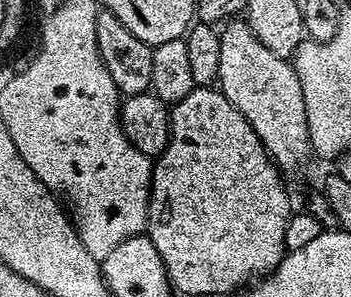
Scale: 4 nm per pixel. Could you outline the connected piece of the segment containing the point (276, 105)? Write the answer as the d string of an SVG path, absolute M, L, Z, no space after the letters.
M230 19L219 35L219 91L239 114L243 114L243 118L247 118L247 122L251 122L255 134L259 134L270 158L282 173L295 171L308 156L310 158L311 149L303 91L292 63L286 57L271 54L271 50L255 38L244 19Z

